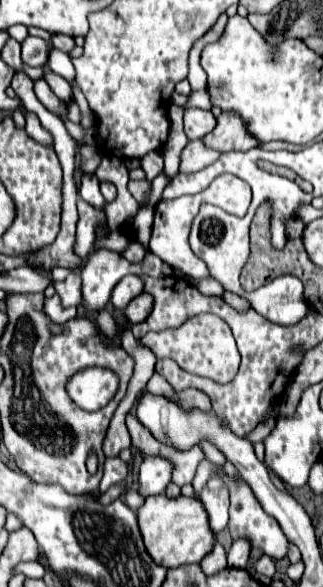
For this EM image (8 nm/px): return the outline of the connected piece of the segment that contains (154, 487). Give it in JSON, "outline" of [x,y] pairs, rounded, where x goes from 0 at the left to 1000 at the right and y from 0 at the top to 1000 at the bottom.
{"outline":[[[452,780],[433,790],[427,807],[427,842],[433,845],[471,845],[471,842],[508,842],[533,807],[533,790],[508,780]]]}

